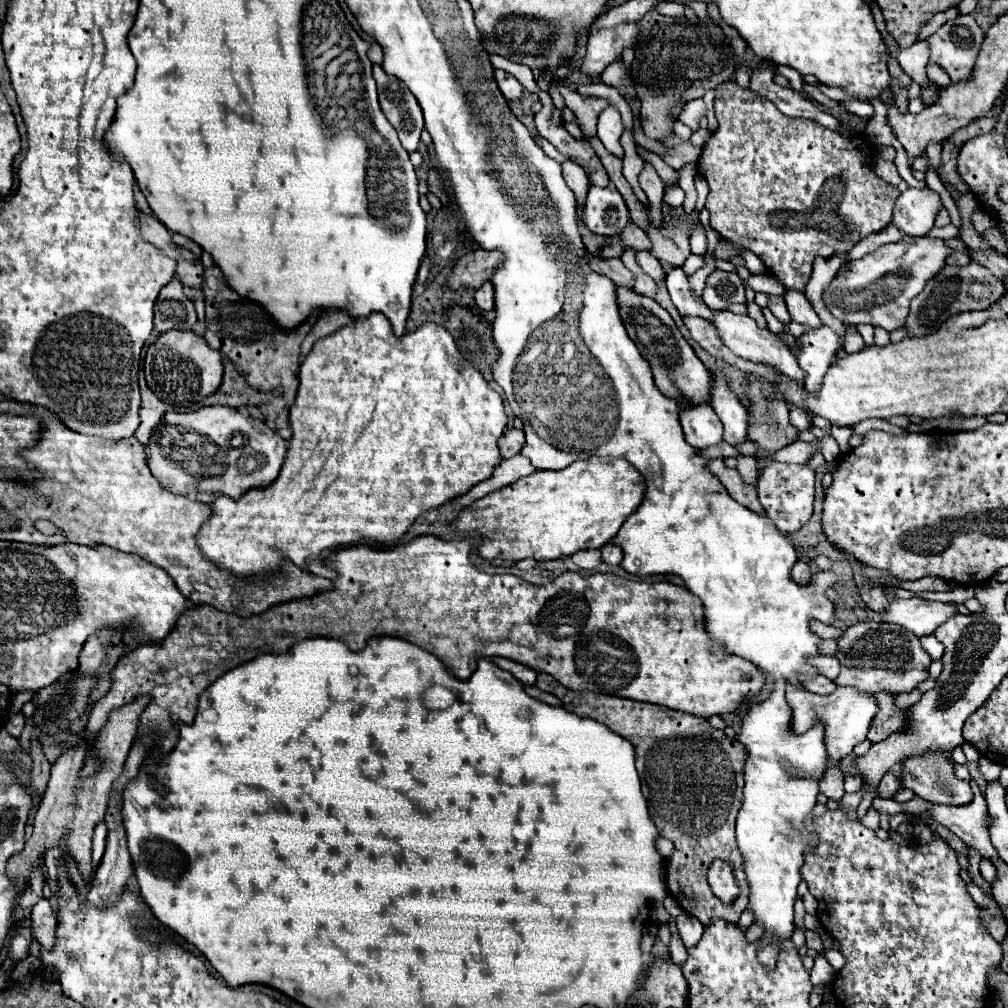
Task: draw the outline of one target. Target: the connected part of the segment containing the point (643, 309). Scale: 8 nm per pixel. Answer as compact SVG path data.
M618 285L616 297L618 297L620 315L624 319L624 327L628 329L628 335L640 349L642 357L650 363L656 387L664 395L672 397L676 403L710 401L710 387L712 387L710 371L696 357L696 353L688 345L688 341L680 335L676 323L672 321L668 311L662 309L654 299L638 295L634 289L628 289L628 287Z

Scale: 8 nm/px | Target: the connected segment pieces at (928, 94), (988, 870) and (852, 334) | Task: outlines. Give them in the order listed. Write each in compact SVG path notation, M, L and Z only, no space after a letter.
M928 81L926 83L926 87L922 89L922 93L920 93L920 99L922 99L922 103L924 103L924 107L928 107L928 105L932 105L932 103L936 103L936 99L940 97L940 87L936 87L932 81Z
M982 859L980 862L981 875L986 879L986 881L992 885L996 879L997 871L995 866L988 860Z
M856 329L848 331L848 335L846 335L846 353L856 353L856 351L860 351L862 347L864 347L862 335L860 335Z

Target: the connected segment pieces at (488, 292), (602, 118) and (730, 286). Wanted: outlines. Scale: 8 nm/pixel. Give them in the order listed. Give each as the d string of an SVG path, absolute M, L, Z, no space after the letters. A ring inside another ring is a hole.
M484 283L476 293L474 293L474 299L476 299L476 305L482 309L482 311L492 311L494 309L494 287L492 283Z
M608 105L600 115L598 115L598 137L604 143L604 147L614 153L616 157L624 157L624 149L620 145L620 135L624 131L622 119L618 109Z
M716 269L706 281L702 299L710 311L726 311L732 303L746 303L744 285L738 275Z

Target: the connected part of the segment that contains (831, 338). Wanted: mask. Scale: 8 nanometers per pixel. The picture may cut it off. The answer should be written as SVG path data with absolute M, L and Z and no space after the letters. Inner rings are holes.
M830 327L812 329L800 337L802 349L798 353L798 363L808 373L804 381L808 391L820 391L820 383L824 375L836 353L840 351L838 349L840 341L842 339Z

